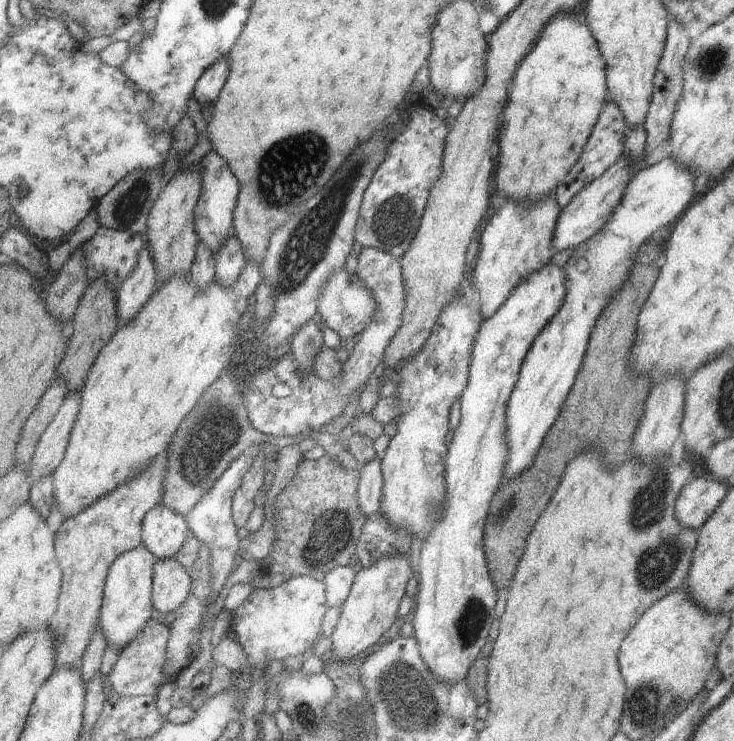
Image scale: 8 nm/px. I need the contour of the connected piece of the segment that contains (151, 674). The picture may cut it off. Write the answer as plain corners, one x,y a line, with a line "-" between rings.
151,618
136,638
122,649
118,661
112,667
112,672
107,676
112,692
121,697
156,696
160,686
167,681
163,674
163,666
168,639
169,627

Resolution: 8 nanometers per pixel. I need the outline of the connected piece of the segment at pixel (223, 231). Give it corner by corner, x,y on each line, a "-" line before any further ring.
214,150
204,156
197,168
201,175
201,191
193,214
195,233
198,242
216,256
227,240
235,236
233,210
237,203
239,182
230,170
227,160

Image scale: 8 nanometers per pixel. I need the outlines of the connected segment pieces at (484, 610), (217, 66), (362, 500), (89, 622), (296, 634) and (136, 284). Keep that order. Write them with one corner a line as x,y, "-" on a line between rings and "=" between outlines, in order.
548,265
533,272
517,287
512,289
508,300
489,318
482,322
474,339
469,377
460,399
461,419
452,434
445,458
445,481
447,493
445,513
440,524
423,541
421,554
415,563
418,594
414,598
411,612
422,660
440,683
456,684
464,681
470,667
479,664
482,647
486,644
490,626
496,618
497,577
488,572
485,559
484,538
486,517
495,498
508,460
506,440
507,402
518,382
524,357
528,354
533,340
560,310
566,296
565,272
563,267
=
226,56
208,67
196,83
193,99
201,111
210,109
220,98
221,90
229,75
229,64
=
381,455
358,469
360,480
357,488
358,506
366,517
375,516
380,510
383,499
383,474
381,471
=
166,450
155,456
143,473
119,484
80,514
67,518
55,533
54,554
63,577
56,612
50,620
51,634
62,637
55,642
56,667
80,669
83,665
82,655
99,624
108,569
122,553
142,545
141,530
145,514
154,506
163,504
167,462
=
306,575
290,577
280,586
272,586
270,590
254,588
252,594
244,600
230,618
230,632
233,639
242,646
242,650
246,653
246,665
267,670
267,663
270,660
282,662
289,656
303,654
307,650
322,645
321,622
327,607
323,581
=
145,246
139,254
137,267
120,285
115,297
116,328
124,328
138,316
141,308
157,290
157,280
150,251

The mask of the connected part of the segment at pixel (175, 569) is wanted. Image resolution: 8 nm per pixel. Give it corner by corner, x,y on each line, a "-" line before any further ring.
156,559
153,566
151,599
157,616
175,612
191,589
191,576
177,560

